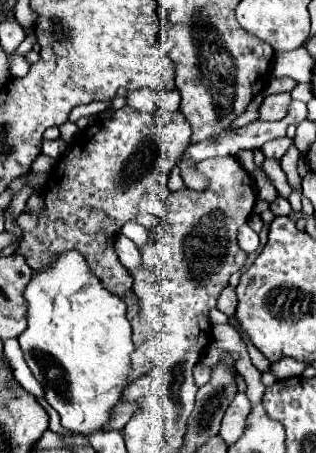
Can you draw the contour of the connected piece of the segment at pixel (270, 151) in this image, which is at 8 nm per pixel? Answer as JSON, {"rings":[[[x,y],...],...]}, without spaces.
{"rings":[[[283,137],[283,139],[273,139],[273,141],[265,143],[265,147],[261,147],[261,151],[267,159],[277,159],[279,161],[289,151],[291,145],[293,145],[293,139]]]}

